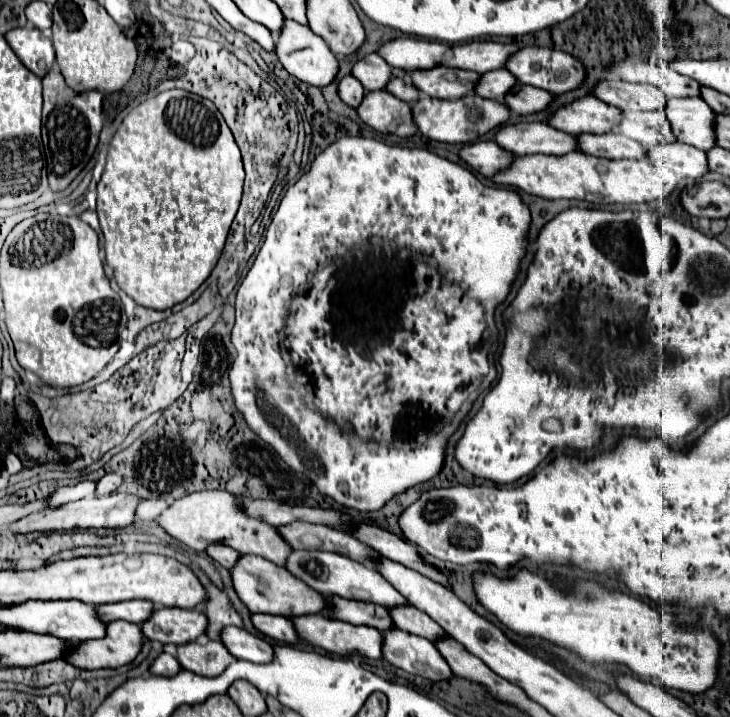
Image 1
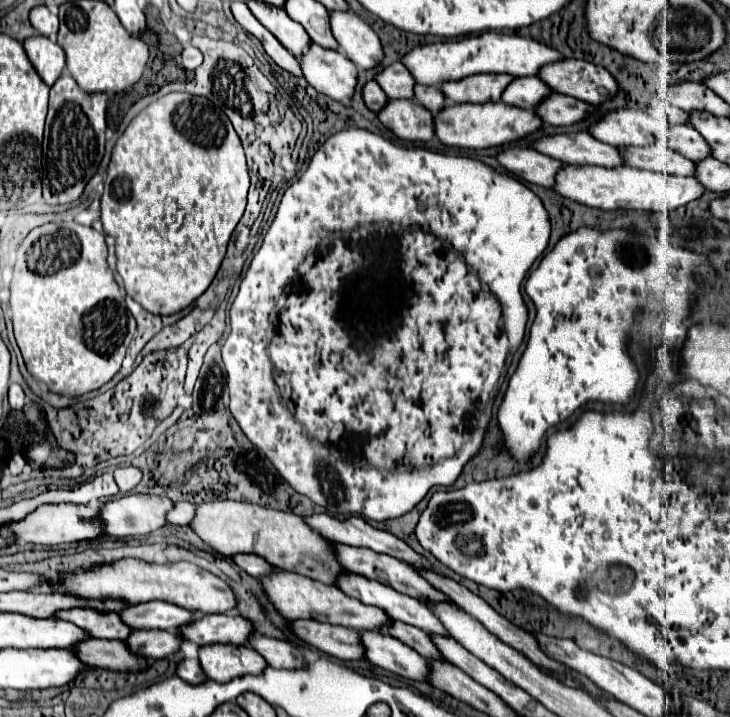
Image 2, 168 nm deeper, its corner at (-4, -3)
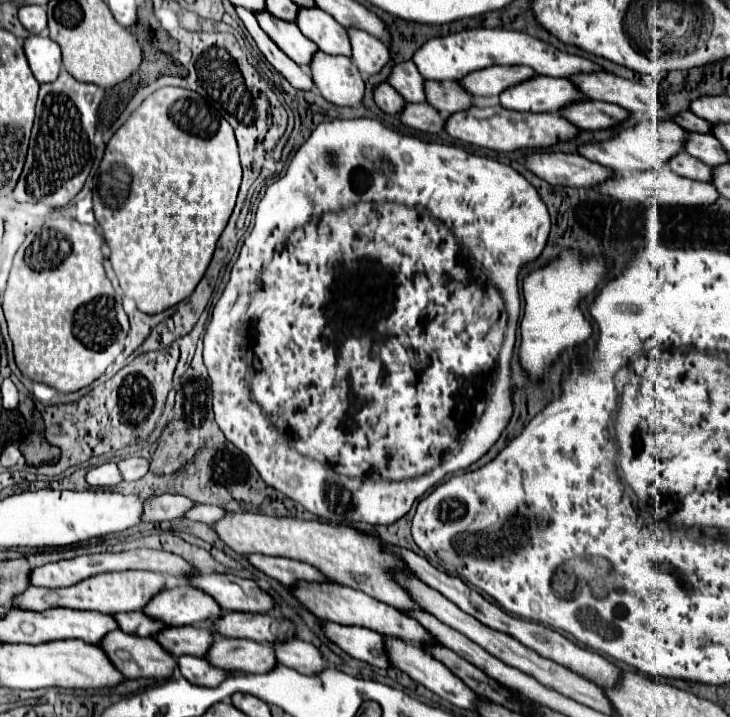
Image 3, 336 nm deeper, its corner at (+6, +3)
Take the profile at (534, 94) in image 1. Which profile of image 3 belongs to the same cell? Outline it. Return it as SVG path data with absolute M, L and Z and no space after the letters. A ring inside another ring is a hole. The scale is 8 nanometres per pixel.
M579 101L565 107L561 115L577 125L579 129L589 129L589 131L599 131L599 129L609 129L615 127L617 123L625 121L629 117L629 111L625 111L619 105L613 103L603 103L603 101Z

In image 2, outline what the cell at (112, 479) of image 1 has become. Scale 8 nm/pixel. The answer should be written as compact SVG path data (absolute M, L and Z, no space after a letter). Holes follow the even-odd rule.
M119 467L115 469L115 483L121 491L121 495L129 493L139 481L141 481L141 471L137 467Z

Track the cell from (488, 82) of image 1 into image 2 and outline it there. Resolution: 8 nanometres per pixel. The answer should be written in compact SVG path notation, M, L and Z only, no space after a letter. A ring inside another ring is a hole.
M535 75L533 77L515 77L503 91L503 103L521 107L521 109L535 109L549 93L551 89L547 89L547 85L541 79L537 79Z

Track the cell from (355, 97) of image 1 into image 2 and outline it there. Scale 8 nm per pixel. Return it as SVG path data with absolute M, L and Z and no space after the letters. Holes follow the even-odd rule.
M367 81L365 87L363 87L363 101L365 101L367 109L377 113L387 103L387 97L385 97L385 93L381 91L381 87L375 81Z

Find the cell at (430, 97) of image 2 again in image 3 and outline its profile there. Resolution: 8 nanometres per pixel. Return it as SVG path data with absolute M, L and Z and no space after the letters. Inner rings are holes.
M425 81L427 103L433 105L443 117L467 111L475 105L475 97L463 89L459 81Z

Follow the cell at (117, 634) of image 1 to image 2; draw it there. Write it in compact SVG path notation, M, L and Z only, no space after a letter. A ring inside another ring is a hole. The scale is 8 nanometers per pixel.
M135 629L131 631L131 635L125 639L127 647L143 659L161 659L161 657L169 657L175 651L179 651L183 639L179 639L177 633L171 631L141 631Z

